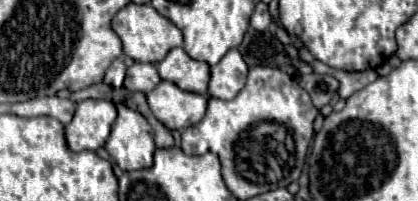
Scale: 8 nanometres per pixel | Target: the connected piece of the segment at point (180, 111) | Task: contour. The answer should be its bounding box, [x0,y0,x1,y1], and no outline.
[147,80,207,130]

